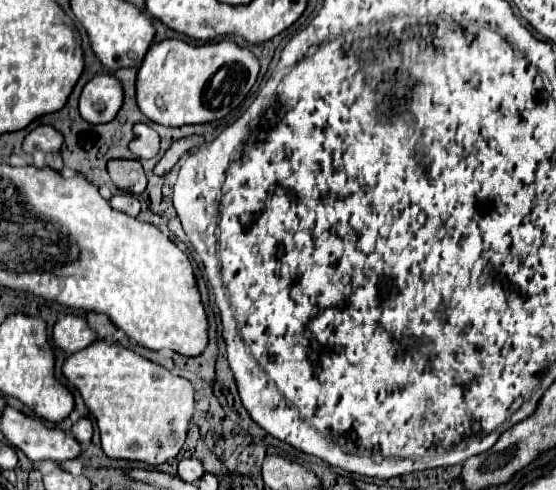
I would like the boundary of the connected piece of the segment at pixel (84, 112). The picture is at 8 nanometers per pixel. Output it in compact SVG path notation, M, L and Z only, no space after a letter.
M96 75L88 81L80 95L80 115L92 123L100 125L112 121L124 101L122 83L114 75Z

